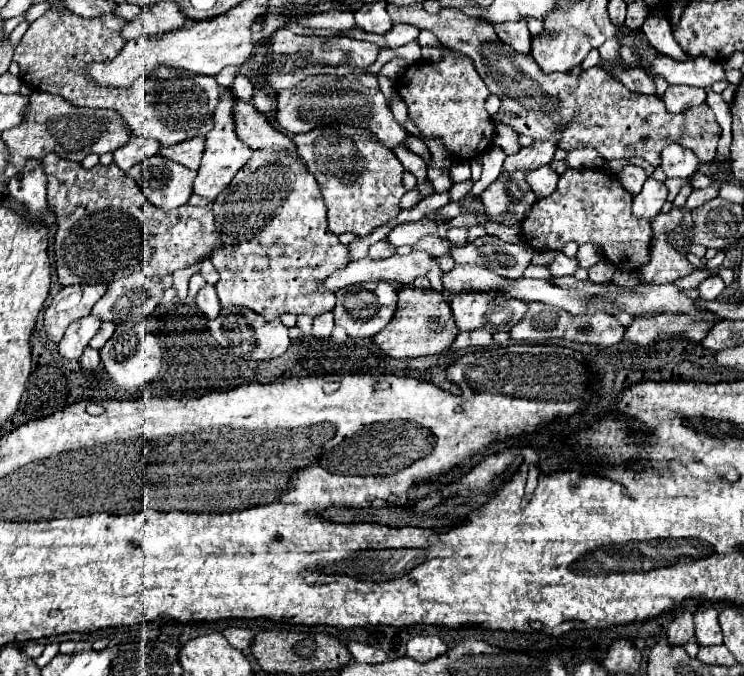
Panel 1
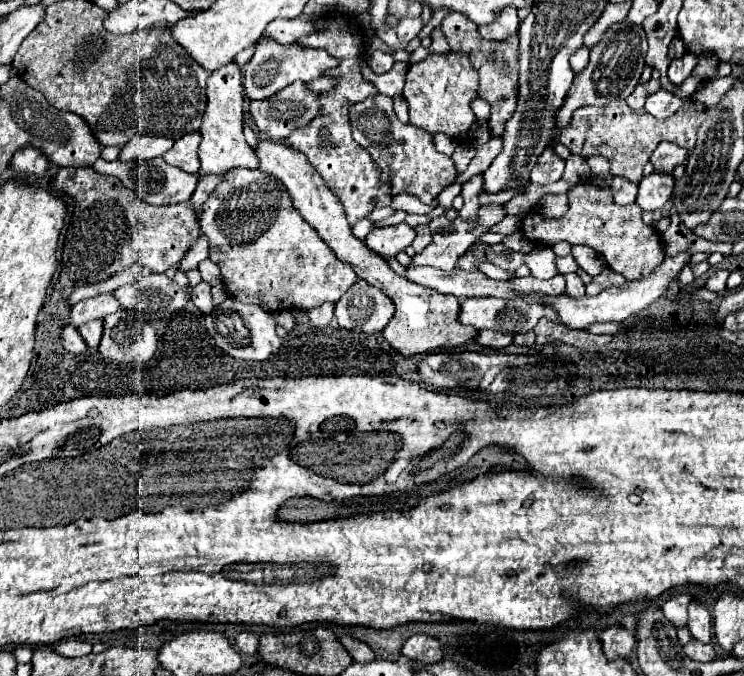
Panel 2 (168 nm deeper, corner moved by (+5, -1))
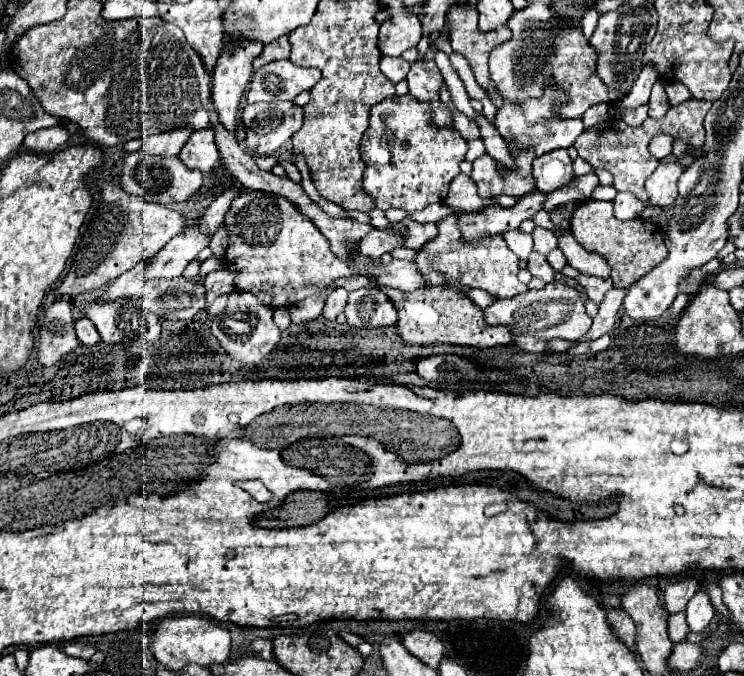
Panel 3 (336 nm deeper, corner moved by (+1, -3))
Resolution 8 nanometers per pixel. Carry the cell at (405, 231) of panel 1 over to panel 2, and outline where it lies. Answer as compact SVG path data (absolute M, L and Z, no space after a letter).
M400 222L388 228L372 228L372 232L364 238L364 242L374 254L390 258L402 252L406 246L410 246L414 236L416 236L414 228L410 228L406 222Z

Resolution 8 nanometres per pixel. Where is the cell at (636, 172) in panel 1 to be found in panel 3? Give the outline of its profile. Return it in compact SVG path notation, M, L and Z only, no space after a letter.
M618 192L614 198L614 216L618 220L632 220L632 218L642 218L644 202L630 192Z

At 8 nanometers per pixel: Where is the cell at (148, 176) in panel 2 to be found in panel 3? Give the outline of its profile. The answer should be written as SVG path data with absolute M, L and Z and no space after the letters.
M132 152L124 158L122 170L120 170L120 186L126 192L138 194L146 202L154 202L154 204L162 204L162 206L186 202L190 196L194 196L202 188L202 184L204 184L202 172L188 170L178 158L160 158L160 156Z

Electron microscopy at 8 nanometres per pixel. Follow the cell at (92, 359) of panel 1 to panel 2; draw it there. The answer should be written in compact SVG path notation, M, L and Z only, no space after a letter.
M66 324L60 332L60 344L68 350L68 352L74 352L74 354L82 354L86 352L86 342L82 340L82 336L78 334L78 330L72 326L72 324Z

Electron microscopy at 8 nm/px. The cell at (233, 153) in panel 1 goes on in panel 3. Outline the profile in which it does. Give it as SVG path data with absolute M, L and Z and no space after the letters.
M244 40L234 48L234 52L222 52L212 74L212 104L218 114L220 124L232 134L238 134L238 114L240 114L240 102L246 92L246 86L252 78L252 60L260 54L262 44L256 44L252 40Z

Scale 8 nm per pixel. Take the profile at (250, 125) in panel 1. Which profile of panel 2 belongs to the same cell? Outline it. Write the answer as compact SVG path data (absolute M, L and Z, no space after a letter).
M258 140L260 170L276 176L288 190L294 208L302 214L302 218L320 234L320 238L334 250L336 258L350 264L358 278L366 280L368 284L380 288L388 298L394 302L394 318L384 328L384 338L392 348L396 348L402 356L416 356L416 354L432 354L440 348L454 348L468 344L478 336L478 330L472 326L462 326L460 316L460 300L456 296L440 294L438 290L408 282L404 276L398 276L384 258L372 254L368 246L352 234L352 228L346 220L344 208L340 200L328 190L322 176L312 168L312 164L304 158L304 154L288 148L282 142Z

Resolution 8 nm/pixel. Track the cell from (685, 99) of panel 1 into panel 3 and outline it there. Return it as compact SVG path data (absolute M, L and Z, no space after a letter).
M656 82L652 86L652 94L650 94L650 100L648 100L648 108L650 108L650 116L652 118L662 118L666 116L668 108L670 108L670 102L668 102L668 96L664 92L664 86L662 82Z

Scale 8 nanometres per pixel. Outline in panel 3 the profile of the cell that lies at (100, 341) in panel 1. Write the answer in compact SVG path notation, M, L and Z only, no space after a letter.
M88 318L76 320L76 336L84 346L94 346L100 342L100 334Z

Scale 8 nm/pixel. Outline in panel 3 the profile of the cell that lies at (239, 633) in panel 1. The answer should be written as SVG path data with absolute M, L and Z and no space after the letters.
M258 638L252 642L252 650L256 656L264 658L264 660L272 660L272 640L266 638Z

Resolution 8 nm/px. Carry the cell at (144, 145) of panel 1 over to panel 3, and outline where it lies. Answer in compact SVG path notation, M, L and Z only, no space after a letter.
M176 128L154 136L146 136L142 150L152 156L178 156L190 134L192 128Z

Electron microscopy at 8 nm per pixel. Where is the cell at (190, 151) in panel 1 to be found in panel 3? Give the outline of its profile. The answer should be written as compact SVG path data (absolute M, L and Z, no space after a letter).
M206 128L206 130L194 132L188 138L182 152L178 154L178 158L184 162L186 168L210 172L220 164L220 154L218 154L218 148L212 140L212 134L214 134L212 128Z

